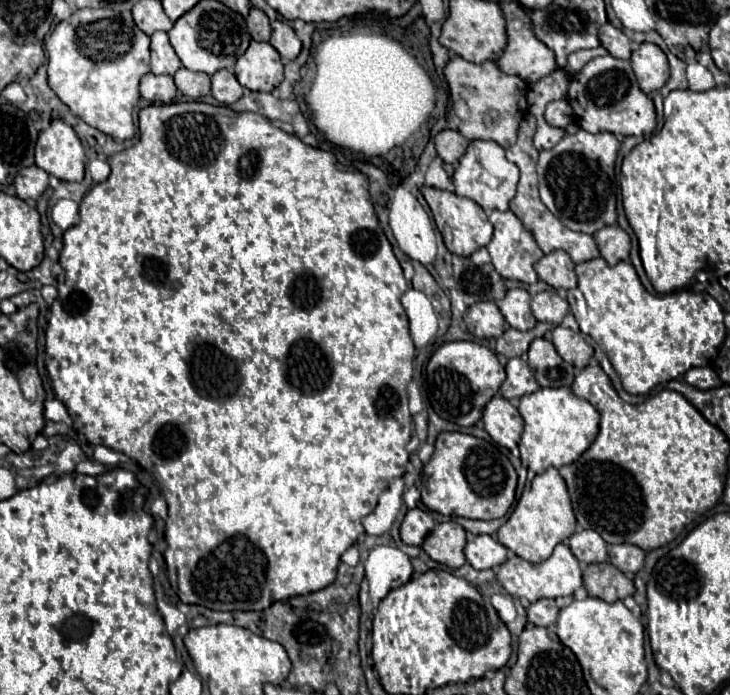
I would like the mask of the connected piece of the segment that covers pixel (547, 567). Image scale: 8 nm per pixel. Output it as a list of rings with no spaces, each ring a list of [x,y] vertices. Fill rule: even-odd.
[[[562,542],[554,548],[554,554],[540,562],[532,564],[516,554],[512,554],[498,570],[498,582],[504,586],[504,590],[514,598],[528,598],[530,602],[536,602],[540,598],[553,598],[560,610],[564,606],[570,606],[574,600],[586,600],[588,593],[583,586],[582,570],[574,554],[570,554],[570,548]]]

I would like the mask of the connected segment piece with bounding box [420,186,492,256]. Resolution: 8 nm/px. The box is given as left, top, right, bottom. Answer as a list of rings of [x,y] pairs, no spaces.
[[[422,186],[420,192],[424,194],[432,214],[434,214],[434,220],[436,220],[436,226],[442,234],[448,234],[448,236],[442,236],[444,238],[444,244],[446,248],[452,252],[452,254],[458,254],[458,256],[470,256],[474,250],[482,248],[482,246],[488,246],[490,238],[492,238],[492,226],[488,222],[488,216],[484,214],[484,210],[470,198],[462,198],[454,192],[446,192],[446,190],[438,190],[438,188],[430,188],[430,186]]]

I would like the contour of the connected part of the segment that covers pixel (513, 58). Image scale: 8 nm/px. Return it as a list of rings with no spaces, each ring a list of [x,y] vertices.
[[[508,2],[502,4],[504,16],[506,16],[506,32],[508,32],[508,44],[504,48],[502,58],[498,60],[498,66],[506,72],[506,74],[516,74],[520,76],[524,82],[534,84],[540,78],[552,74],[556,70],[556,62],[554,62],[554,52],[536,38],[534,34],[534,26],[530,22],[530,12],[524,10],[518,2]]]

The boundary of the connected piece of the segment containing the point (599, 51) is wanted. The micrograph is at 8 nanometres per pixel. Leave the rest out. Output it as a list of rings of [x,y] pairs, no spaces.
[[[602,46],[592,48],[592,50],[576,50],[576,52],[570,54],[570,58],[566,60],[564,70],[566,70],[570,76],[574,76],[578,70],[582,70],[582,66],[586,66],[586,62],[590,62],[590,60],[596,58],[596,56],[606,56],[606,54],[608,54],[608,52],[606,52]]]

